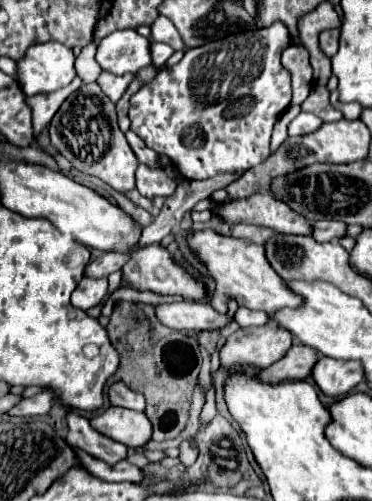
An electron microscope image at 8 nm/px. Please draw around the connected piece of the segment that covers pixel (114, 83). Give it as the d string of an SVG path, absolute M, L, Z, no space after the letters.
M104 71L98 77L98 85L102 87L102 91L116 103L120 99L120 95L124 95L124 91L128 89L128 85L132 83L134 75L112 75L108 71Z

